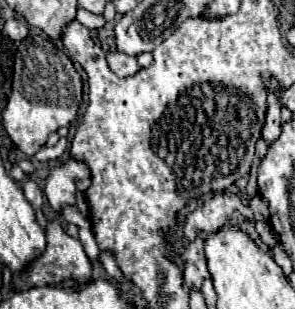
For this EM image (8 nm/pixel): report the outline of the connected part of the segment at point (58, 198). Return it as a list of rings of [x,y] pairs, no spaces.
[[[65,158],[61,166],[55,166],[45,182],[45,196],[53,210],[61,210],[65,204],[75,204],[75,192],[77,180],[89,178],[91,172],[87,164],[83,164],[77,158]]]

